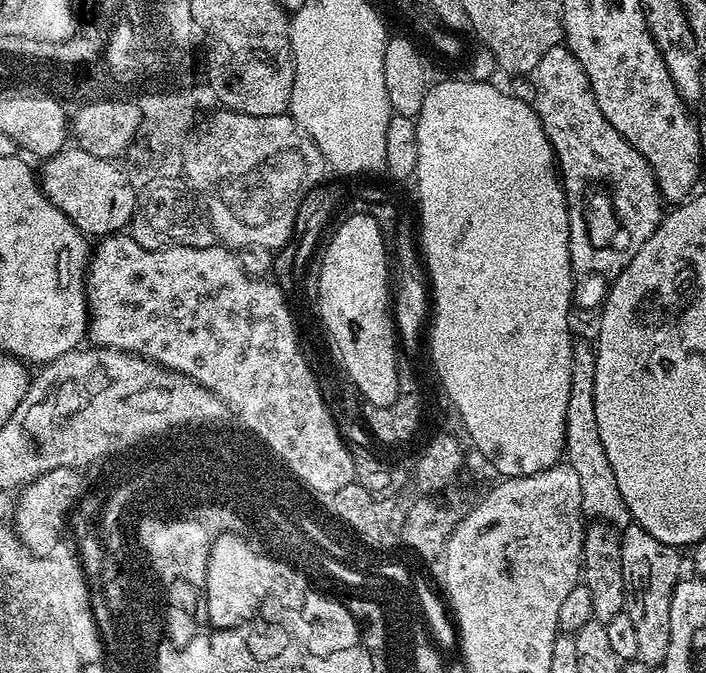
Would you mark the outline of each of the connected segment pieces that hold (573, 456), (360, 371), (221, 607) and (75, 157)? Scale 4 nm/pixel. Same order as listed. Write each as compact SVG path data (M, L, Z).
M577 339L572 345L570 362L570 403L566 405L566 438L564 456L566 462L578 474L582 486L581 513L592 520L605 520L616 529L628 527L630 517L626 502L618 490L618 482L610 470L602 438L598 438L598 418L594 415L594 370L596 369L596 350L591 343Z
M368 212L354 213L352 217L347 217L341 224L336 224L336 233L328 240L328 245L324 248L324 256L319 257L321 264L320 276L314 280L316 286L316 300L320 303L320 320L324 323L324 328L328 331L328 340L332 343L332 348L336 351L336 356L340 359L340 364L344 367L347 383L355 386L357 393L364 404L373 403L374 406L390 406L390 402L398 397L399 378L402 371L401 365L396 365L396 352L398 354L398 335L396 325L393 323L393 309L390 307L390 286L388 290L388 260L390 264L390 248L382 236L378 223Z
M225 534L217 536L212 542L202 588L208 591L204 604L208 607L208 620L213 629L232 630L240 623L243 625L257 619L256 608L264 608L264 600L288 602L288 592L292 592L292 586L304 575L293 566L273 566L267 551L251 548L248 544L251 543L242 535Z
M65 146L59 152L43 161L44 169L39 169L38 183L47 194L48 200L78 226L78 230L89 238L103 238L123 233L132 223L132 215L136 209L137 185L128 181L128 176L119 168L119 163L103 160L94 154L86 154L86 150L75 146Z

